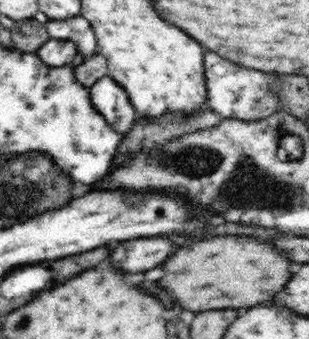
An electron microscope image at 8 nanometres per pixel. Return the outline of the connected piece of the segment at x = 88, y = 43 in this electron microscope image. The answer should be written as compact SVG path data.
M84 16L49 20L45 23L45 29L50 38L73 42L78 54L84 56L85 60L98 52L95 32Z

